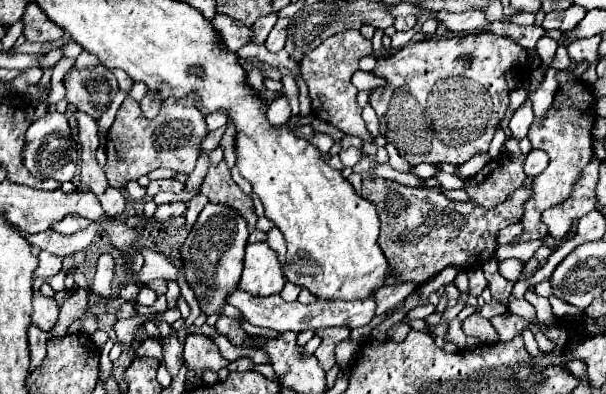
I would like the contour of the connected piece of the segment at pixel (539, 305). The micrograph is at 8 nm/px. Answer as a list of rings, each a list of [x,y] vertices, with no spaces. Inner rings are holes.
[[[532,291],[526,292],[524,298],[534,306],[537,321],[546,326],[555,325],[556,320],[557,322],[560,321],[560,319],[553,314],[548,298],[537,296]]]

